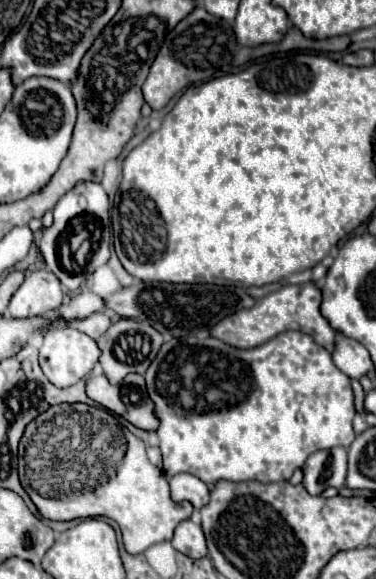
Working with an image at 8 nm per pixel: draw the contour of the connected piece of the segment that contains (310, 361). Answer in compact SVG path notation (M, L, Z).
M285 331L279 333L277 337L269 339L267 343L255 347L255 349L235 349L229 347L227 343L215 339L215 337L183 337L183 339L171 339L163 343L159 349L159 355L151 363L151 367L145 373L147 379L147 391L155 403L155 413L161 419L161 425L157 429L157 437L161 441L161 453L163 453L163 473L167 477L173 477L177 473L191 473L199 477L207 485L215 485L219 479L227 481L261 481L261 483L273 483L273 481L287 481L291 479L293 471L305 465L305 459L319 451L319 449L331 449L331 447L349 447L355 439L353 431L353 417L355 417L355 407L353 407L353 391L351 391L351 379L339 371L331 359L331 353L317 345L311 335L305 335L301 331Z

